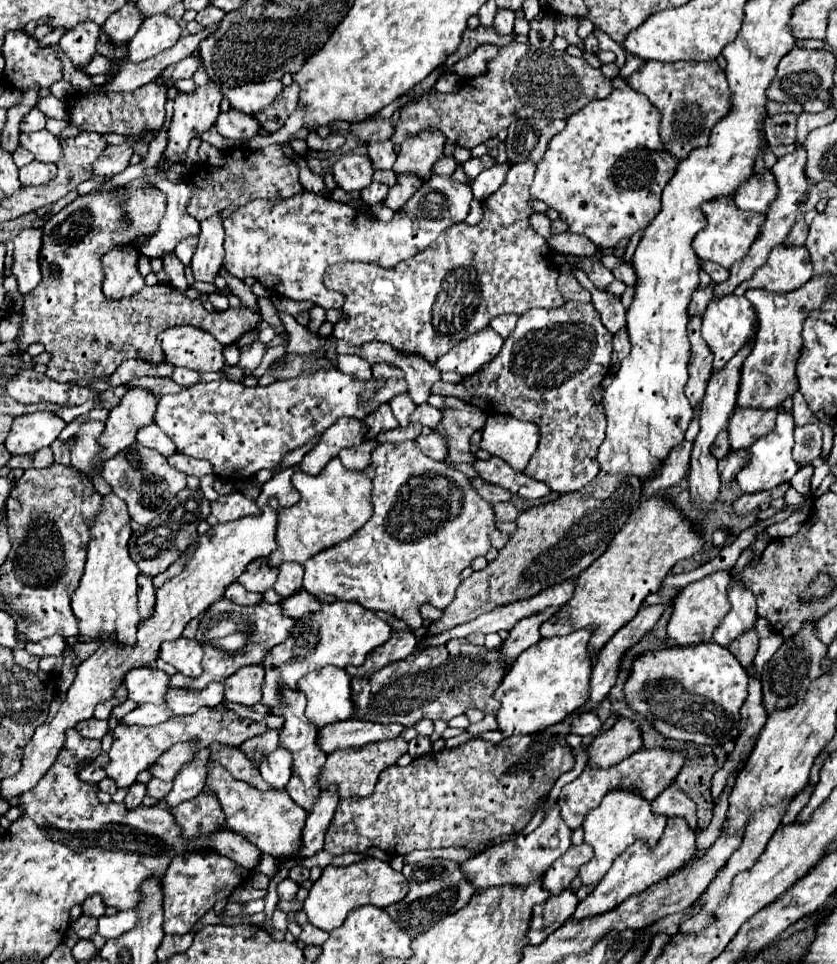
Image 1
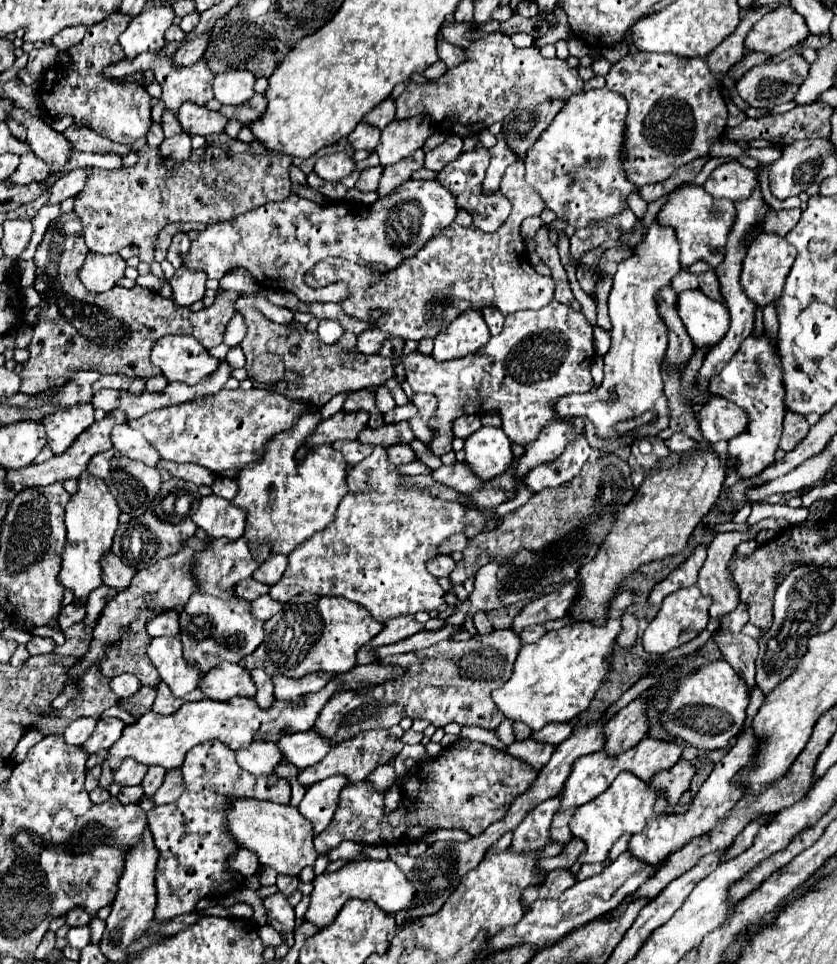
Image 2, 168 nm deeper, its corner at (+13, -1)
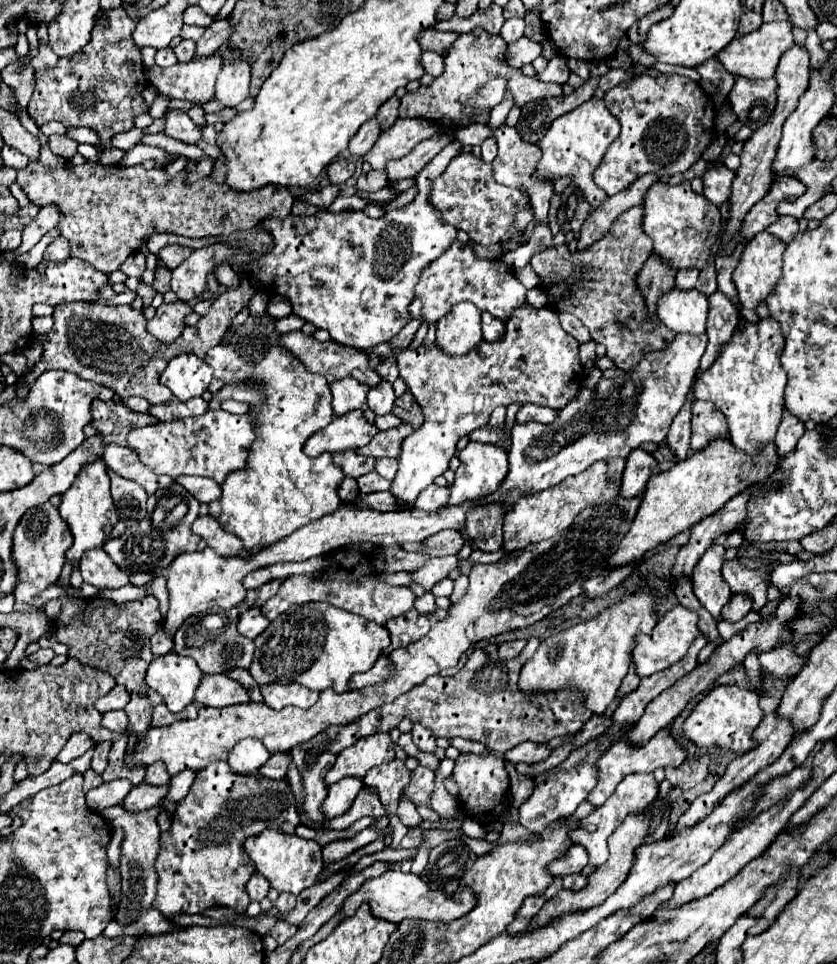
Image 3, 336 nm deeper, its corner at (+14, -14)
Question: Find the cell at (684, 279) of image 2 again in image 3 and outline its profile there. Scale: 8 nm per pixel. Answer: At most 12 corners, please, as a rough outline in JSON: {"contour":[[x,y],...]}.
{"contour":[[697,269],[677,271],[677,289],[695,287]]}

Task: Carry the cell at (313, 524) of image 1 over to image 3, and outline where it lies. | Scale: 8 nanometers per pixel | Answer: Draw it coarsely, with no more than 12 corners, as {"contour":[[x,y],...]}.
{"contour":[[249,317],[205,355],[261,385],[247,467],[221,485],[247,551],[341,507],[343,471],[301,435],[333,421],[325,377]]}

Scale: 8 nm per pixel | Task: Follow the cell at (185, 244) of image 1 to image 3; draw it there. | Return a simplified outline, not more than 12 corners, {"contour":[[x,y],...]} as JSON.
{"contour":[[167,245],[159,257],[169,269],[175,269],[189,257],[191,249]]}

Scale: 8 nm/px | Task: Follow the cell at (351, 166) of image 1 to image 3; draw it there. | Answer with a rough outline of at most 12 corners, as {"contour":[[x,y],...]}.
{"contour":[[333,161],[327,177],[333,185],[345,183],[355,173],[355,163]]}

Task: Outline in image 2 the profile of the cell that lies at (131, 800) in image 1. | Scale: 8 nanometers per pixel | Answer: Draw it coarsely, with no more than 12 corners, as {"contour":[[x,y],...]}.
{"contour":[[142,786],[122,788],[122,804],[138,804],[144,798]]}

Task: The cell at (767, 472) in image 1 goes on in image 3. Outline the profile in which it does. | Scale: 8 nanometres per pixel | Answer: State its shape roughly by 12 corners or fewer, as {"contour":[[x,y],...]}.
{"contour":[[773,317],[745,323],[695,383],[757,457],[775,439],[787,375]]}

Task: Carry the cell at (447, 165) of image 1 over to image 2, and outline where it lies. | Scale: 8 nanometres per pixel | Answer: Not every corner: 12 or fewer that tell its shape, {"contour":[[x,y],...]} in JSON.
{"contour":[[424,150],[386,166],[378,196],[390,194],[424,166]]}

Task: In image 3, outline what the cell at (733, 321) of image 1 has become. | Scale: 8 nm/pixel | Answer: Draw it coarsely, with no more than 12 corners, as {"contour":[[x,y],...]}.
{"contour":[[677,287],[657,303],[673,333],[707,331],[707,297]]}

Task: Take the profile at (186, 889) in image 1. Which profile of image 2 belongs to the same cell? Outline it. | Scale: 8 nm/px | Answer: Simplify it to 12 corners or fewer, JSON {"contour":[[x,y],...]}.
{"contour":[[190,750],[182,796],[148,812],[160,852],[158,922],[232,880],[226,808],[290,804],[290,784]]}

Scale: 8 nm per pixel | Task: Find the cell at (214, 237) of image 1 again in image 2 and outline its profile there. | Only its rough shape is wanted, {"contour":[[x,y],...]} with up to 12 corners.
{"contour":[[184,266],[168,280],[172,302],[188,308],[206,294],[206,274]]}

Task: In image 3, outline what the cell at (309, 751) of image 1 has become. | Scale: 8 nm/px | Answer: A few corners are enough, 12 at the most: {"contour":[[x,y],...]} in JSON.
{"contour":[[233,669],[231,679],[241,683],[251,701],[263,701],[257,681],[247,669]]}

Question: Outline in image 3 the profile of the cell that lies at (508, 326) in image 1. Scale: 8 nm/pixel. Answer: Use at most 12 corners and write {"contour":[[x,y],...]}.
{"contour":[[483,313],[483,339],[497,341],[505,335],[505,323]]}

